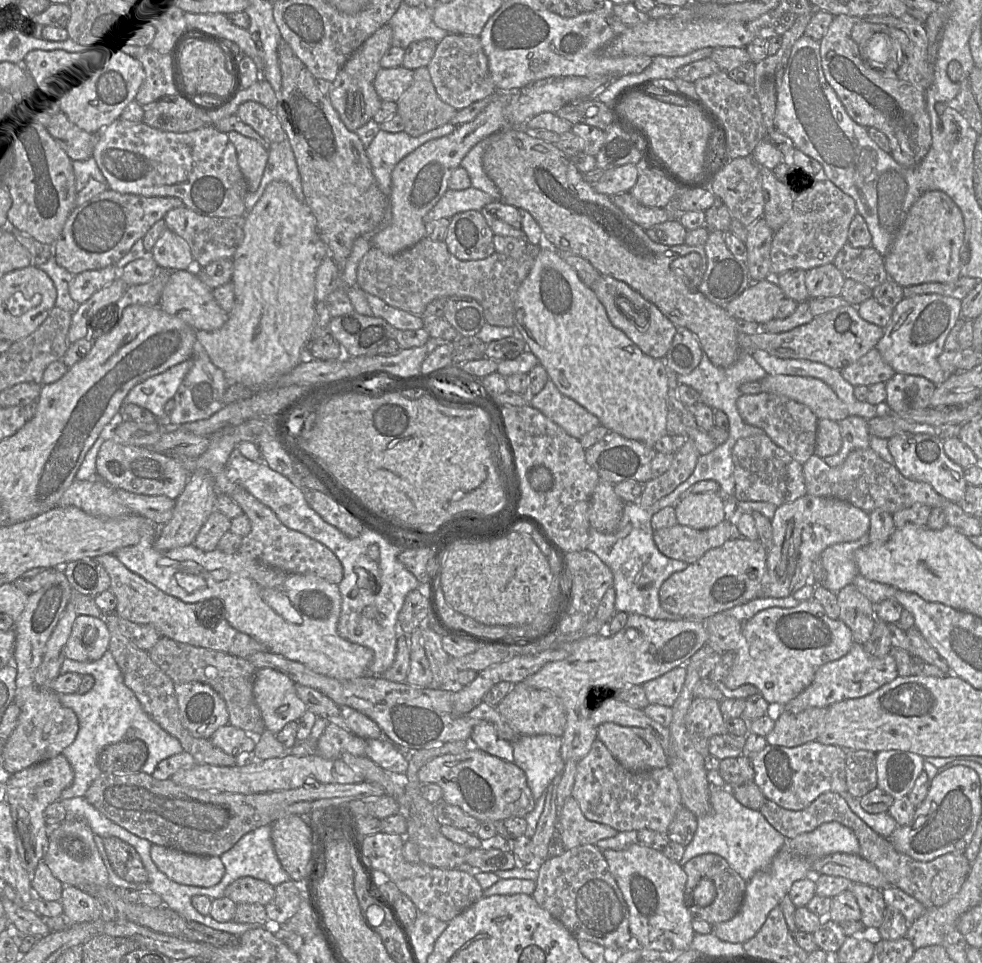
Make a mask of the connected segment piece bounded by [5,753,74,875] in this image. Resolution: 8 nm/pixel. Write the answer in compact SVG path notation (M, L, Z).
M62 753L5 778L18 855L23 867L31 875L39 862L43 861L48 845L49 828L44 811L50 804L60 801L62 791L71 786L73 779L73 769Z

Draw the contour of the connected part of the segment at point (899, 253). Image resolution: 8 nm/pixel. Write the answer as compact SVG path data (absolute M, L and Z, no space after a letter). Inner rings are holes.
M926 191L911 206L887 254L883 256L888 278L903 288L931 282L954 282L962 275L960 250L963 244L964 221L959 207L943 191Z

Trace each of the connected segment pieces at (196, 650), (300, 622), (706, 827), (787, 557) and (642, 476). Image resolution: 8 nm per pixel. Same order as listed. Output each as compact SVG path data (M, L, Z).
M161 637L148 654L174 684L200 682L211 686L226 703L230 725L245 732L253 732L258 736L266 730L253 695L253 685L258 669L247 659L222 651L181 643L167 637Z
M146 519L140 527L139 543L121 548L114 555L130 571L168 595L185 603L209 603L209 605L222 608L223 618L233 628L251 636L272 653L300 662L316 673L339 680L350 680L368 675L368 667L374 658L373 650L341 638L337 633L342 607L342 596L337 584L314 575L286 573L240 552L227 554L218 548L205 552L194 544L164 552L158 551L154 548L154 541L160 527Z
M710 784L711 811L697 817L697 830L692 841L685 846L682 859L678 862L681 867L693 857L714 853L727 860L747 882L760 869L766 869L775 855L782 848L786 838L778 832L762 815L759 810L742 805L727 787L716 787Z
M806 494L777 507L770 519L773 546L767 554L767 573L757 598L783 598L811 582L814 563L829 546L859 540L870 529L869 514L849 502Z
M609 431L600 441L586 449L585 457L587 463L597 471L600 479L604 479L612 484L617 484L626 480L635 480L645 484L651 480L651 460L657 451L638 440L632 440L622 435Z

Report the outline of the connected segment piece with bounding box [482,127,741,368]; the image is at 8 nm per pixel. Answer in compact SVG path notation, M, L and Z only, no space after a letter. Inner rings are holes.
M503 129L490 137L490 144L482 157L482 166L487 176L498 187L504 203L517 209L528 211L541 227L544 238L556 251L567 251L590 262L600 275L611 276L625 282L644 299L655 304L659 310L676 326L685 327L693 332L710 361L717 367L729 367L740 355L736 319L724 307L711 302L700 290L707 268L704 246L686 244L669 246L653 242L646 231L630 220L612 201L612 197L600 194L582 178L570 157L556 145L535 138L523 129ZM689 253L698 253L701 257L699 267L693 277L681 270L673 271L671 263Z

